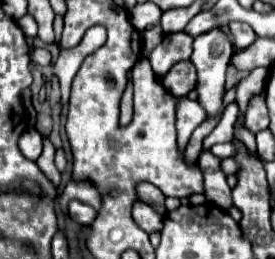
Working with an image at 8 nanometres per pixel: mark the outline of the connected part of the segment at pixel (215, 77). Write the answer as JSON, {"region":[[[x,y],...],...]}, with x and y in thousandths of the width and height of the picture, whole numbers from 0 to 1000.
{"region":[[[767,112],[724,135],[702,166],[695,236],[716,259],[716,367],[724,405],[753,452],[811,436],[818,375],[818,266],[847,220],[840,166],[804,112]]]}

